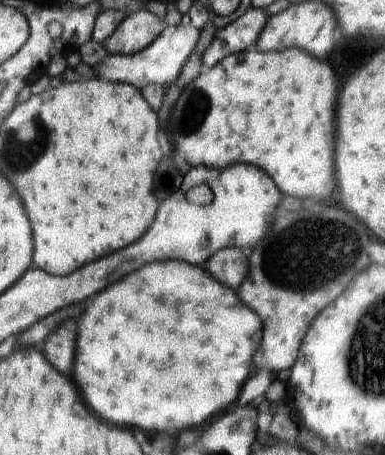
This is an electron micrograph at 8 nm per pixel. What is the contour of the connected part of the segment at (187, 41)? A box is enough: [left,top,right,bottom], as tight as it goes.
[94,25,200,88]

